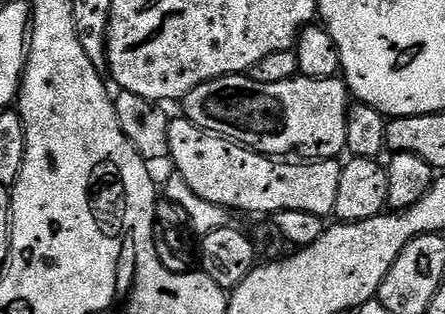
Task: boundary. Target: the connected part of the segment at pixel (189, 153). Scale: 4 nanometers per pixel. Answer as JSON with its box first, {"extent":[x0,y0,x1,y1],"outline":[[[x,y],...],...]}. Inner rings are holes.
{"extent":[168,118,342,218],"outline":[[[186,118],[179,119],[168,121],[170,164],[176,167],[173,168],[175,175],[181,176],[198,198],[206,198],[206,202],[214,202],[229,210],[237,208],[240,212],[275,214],[282,210],[306,210],[306,214],[325,218],[333,215],[342,167],[339,159],[288,164],[292,162],[263,156],[233,140],[203,132]]]}

